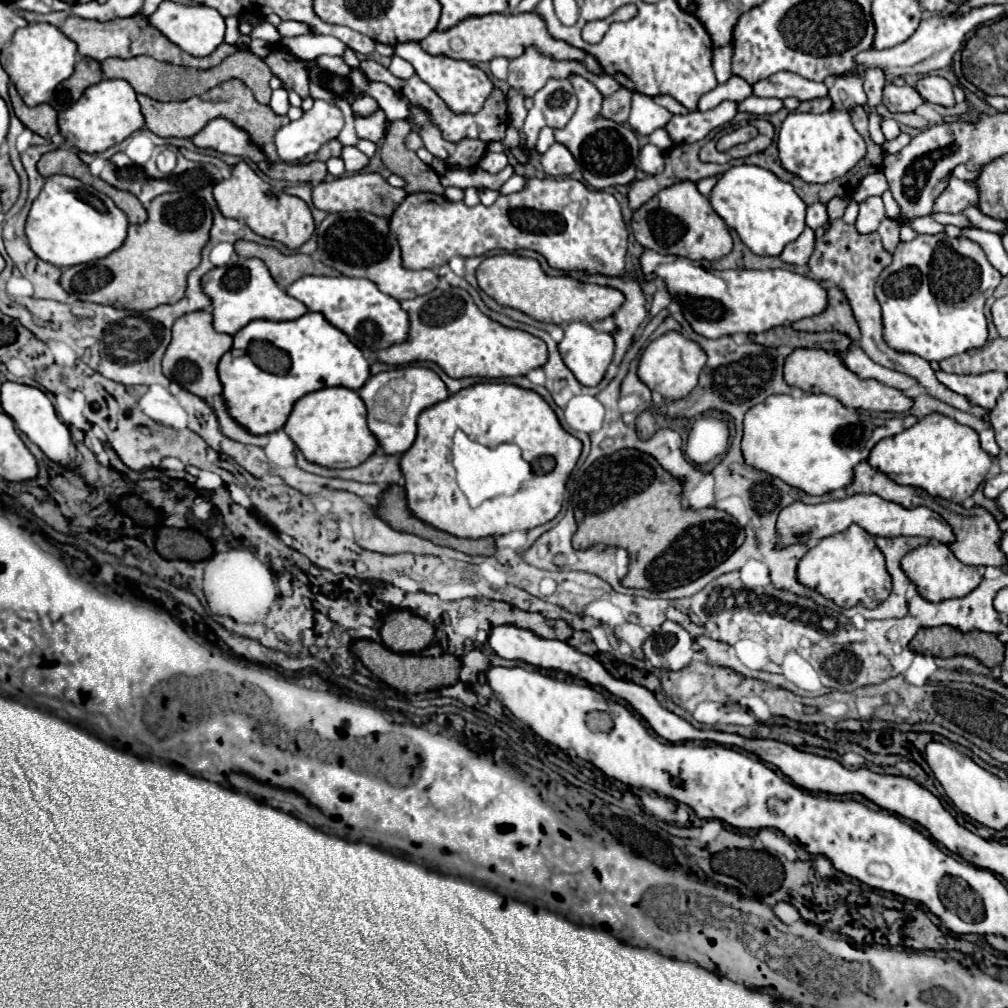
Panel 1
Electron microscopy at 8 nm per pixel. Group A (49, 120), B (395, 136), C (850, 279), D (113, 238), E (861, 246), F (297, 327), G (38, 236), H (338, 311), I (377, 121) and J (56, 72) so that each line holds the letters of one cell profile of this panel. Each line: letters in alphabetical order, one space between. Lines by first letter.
A
B
C E
D G
F
H
I
J

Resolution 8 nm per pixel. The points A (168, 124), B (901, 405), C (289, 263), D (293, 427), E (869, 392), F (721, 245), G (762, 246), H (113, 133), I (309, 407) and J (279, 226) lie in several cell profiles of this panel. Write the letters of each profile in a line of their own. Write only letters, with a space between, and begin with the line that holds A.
A
B E
C
D I
F
G
H
J

